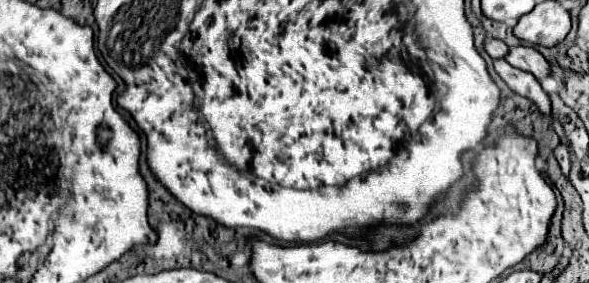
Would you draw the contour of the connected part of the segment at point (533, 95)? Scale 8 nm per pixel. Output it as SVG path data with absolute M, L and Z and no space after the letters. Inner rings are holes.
M499 58L499 76L503 82L507 82L507 86L519 94L519 96L527 96L529 100L533 100L539 110L549 116L551 114L551 102L549 102L549 96L543 92L543 88L539 86L537 78L529 72L523 72L519 68L513 68L507 60Z

